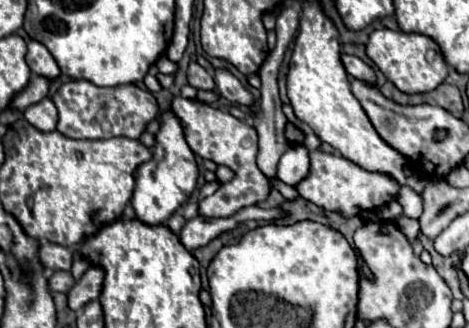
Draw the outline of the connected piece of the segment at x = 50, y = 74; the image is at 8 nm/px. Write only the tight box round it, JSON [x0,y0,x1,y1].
[27,41,61,81]

